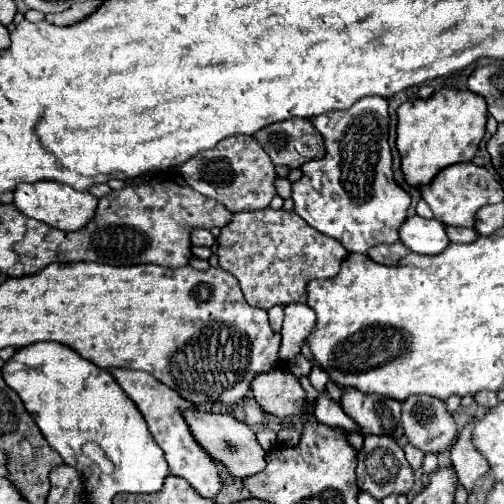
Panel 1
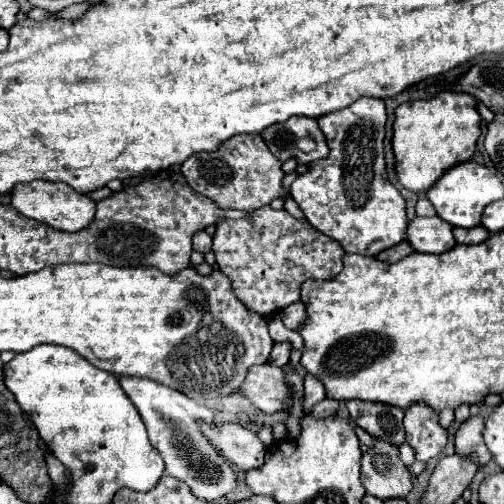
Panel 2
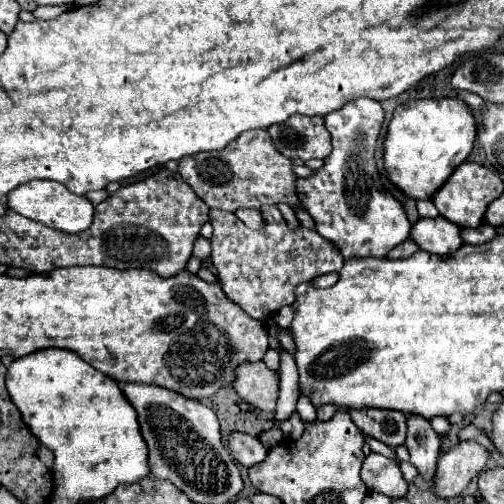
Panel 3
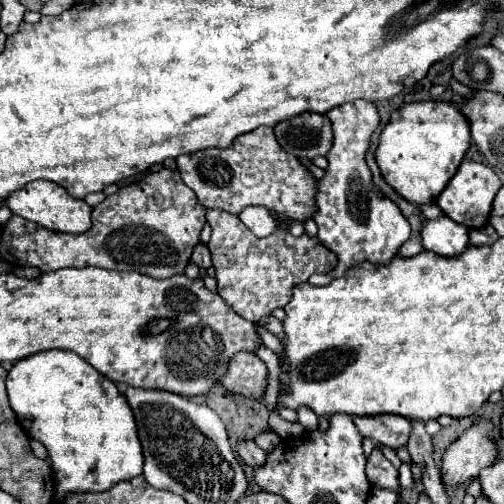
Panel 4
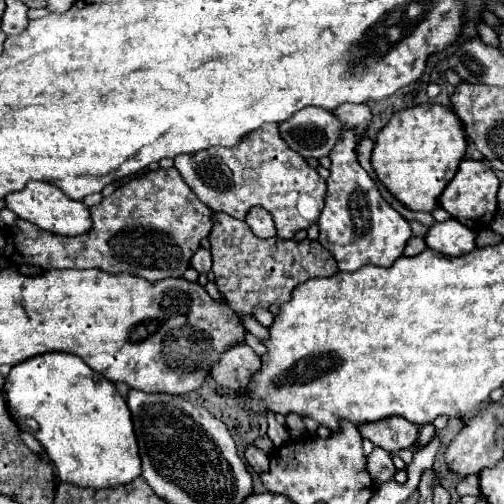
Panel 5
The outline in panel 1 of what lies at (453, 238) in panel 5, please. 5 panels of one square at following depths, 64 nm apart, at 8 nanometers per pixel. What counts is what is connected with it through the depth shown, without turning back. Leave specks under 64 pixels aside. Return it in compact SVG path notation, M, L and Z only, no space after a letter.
M412 216L400 226L400 240L416 254L440 254L450 244L446 224L422 216Z

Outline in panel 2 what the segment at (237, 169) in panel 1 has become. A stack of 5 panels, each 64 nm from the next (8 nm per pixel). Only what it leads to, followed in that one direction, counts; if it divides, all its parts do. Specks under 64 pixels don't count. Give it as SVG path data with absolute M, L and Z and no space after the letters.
M236 134L226 140L216 152L198 152L182 164L186 182L202 196L208 196L218 208L224 210L258 210L270 204L274 198L288 198L284 188L282 162L268 150L260 134Z

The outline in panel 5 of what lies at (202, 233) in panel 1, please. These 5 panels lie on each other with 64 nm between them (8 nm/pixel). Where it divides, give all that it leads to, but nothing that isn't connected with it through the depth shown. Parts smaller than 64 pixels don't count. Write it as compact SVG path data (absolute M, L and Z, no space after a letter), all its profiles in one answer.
M200 248L200 250L192 256L190 264L192 264L192 268L194 268L198 274L208 274L210 268L212 268L212 256L210 256L208 250Z

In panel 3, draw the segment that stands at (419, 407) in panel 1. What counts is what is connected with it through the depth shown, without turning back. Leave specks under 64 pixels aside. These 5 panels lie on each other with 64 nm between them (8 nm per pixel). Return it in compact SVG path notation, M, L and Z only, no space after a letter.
M408 416L406 448L410 452L410 462L418 468L418 474L428 482L430 490L434 490L440 436L432 432L430 422L422 416Z

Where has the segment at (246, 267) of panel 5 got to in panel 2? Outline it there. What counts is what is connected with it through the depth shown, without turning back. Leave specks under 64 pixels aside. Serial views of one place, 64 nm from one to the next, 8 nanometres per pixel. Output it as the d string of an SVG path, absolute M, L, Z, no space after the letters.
M272 206L258 208L252 212L252 220L230 220L220 218L216 222L212 252L216 256L216 264L220 272L230 280L234 296L250 310L260 316L268 316L272 312L280 312L282 308L290 306L292 302L300 300L300 284L314 278L314 280L330 280L342 270L344 250L336 240L316 232L308 222L296 220L286 210L274 210Z

